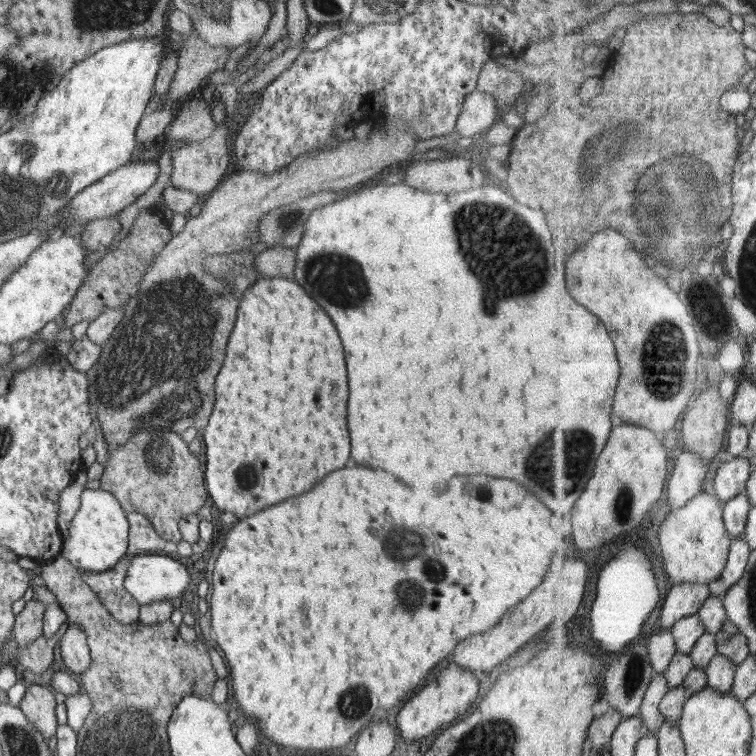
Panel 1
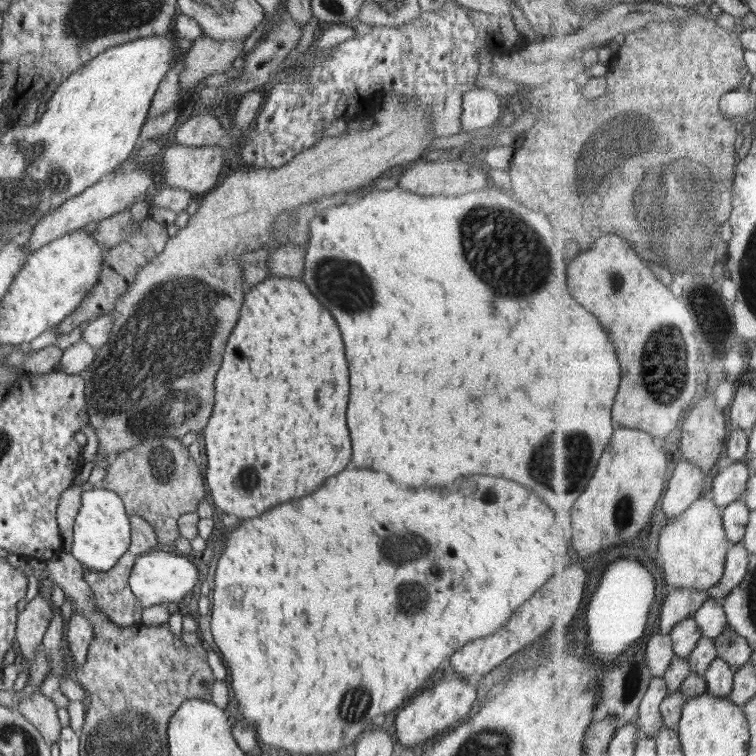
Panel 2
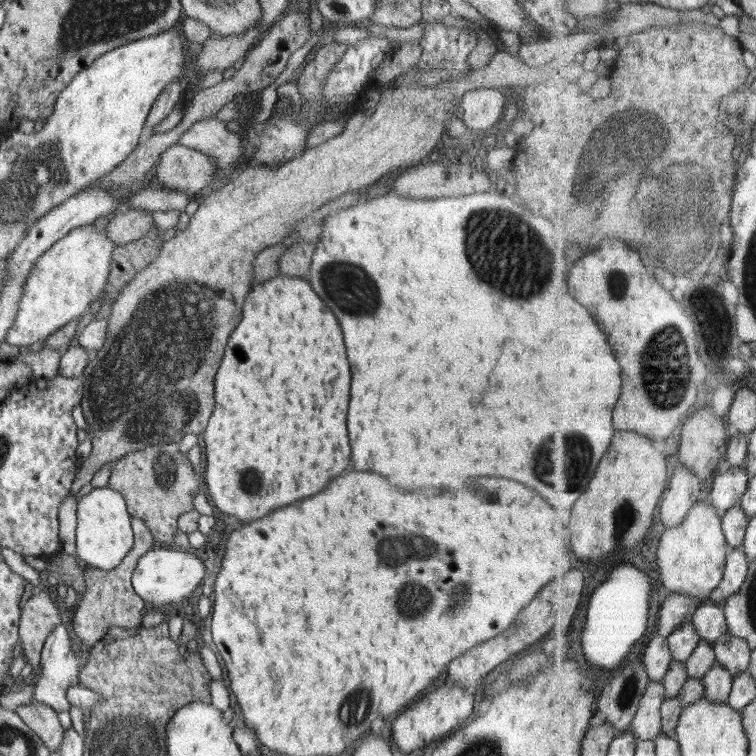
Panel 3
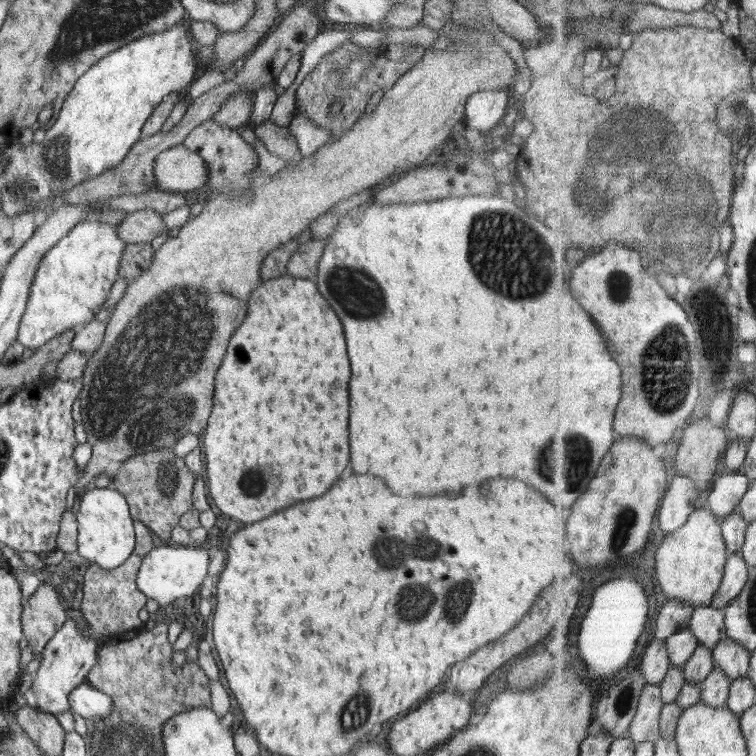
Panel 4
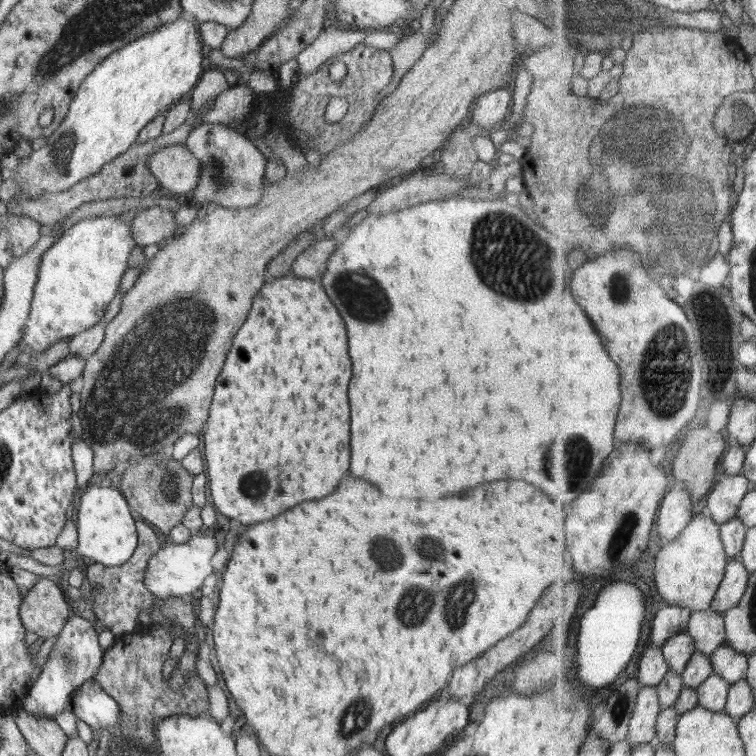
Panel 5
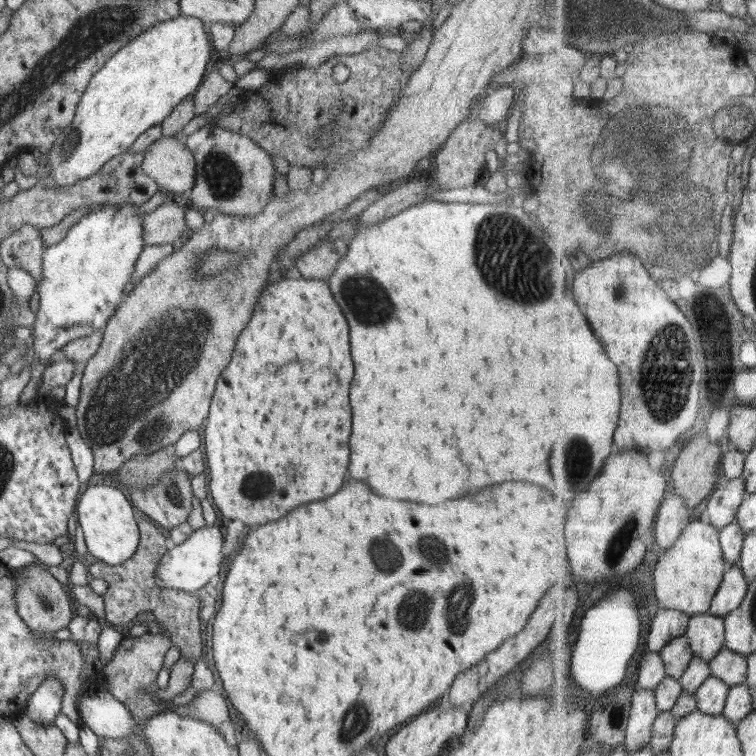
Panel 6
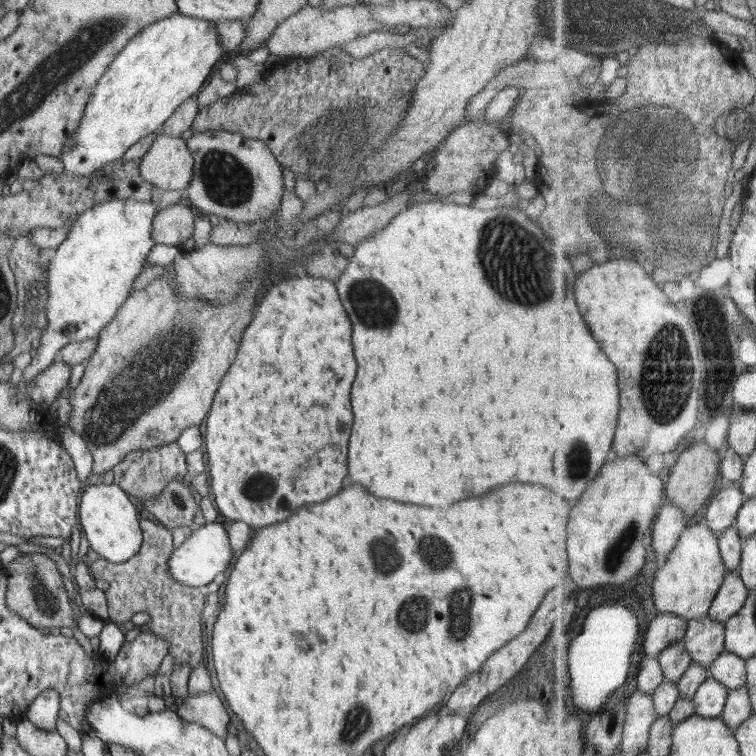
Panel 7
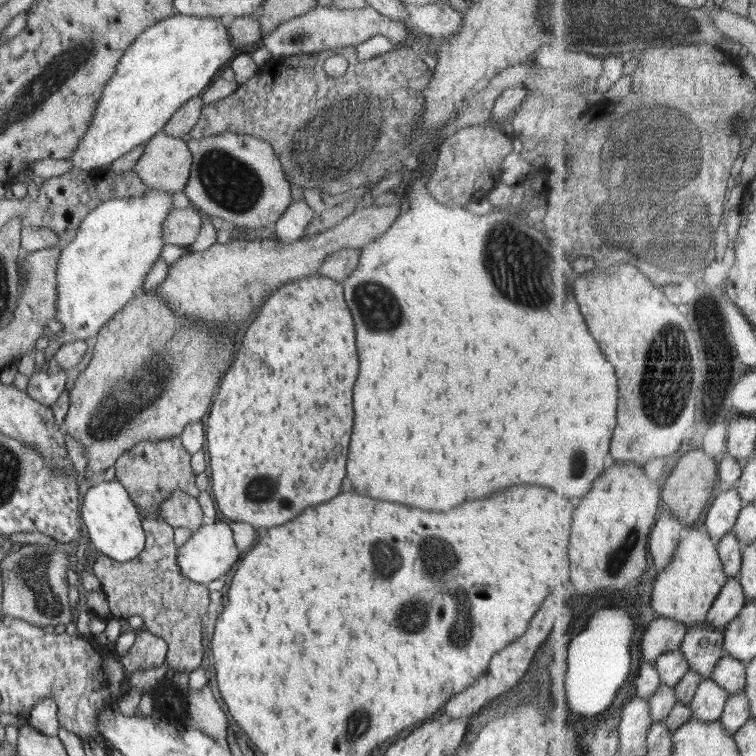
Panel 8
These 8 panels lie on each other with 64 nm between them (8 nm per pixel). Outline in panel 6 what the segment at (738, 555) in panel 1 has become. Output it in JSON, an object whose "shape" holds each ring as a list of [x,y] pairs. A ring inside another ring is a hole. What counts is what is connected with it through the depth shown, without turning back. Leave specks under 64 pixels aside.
{"shape":[[[734,564],[727,572],[727,577],[713,602],[712,613],[728,616],[744,604],[750,594],[751,582],[744,572],[743,566]]]}

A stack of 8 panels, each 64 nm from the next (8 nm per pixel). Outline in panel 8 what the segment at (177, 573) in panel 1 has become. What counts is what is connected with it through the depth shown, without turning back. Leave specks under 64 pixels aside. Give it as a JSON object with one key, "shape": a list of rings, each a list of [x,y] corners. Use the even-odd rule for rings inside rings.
{"shape":[[[223,521],[205,523],[196,531],[193,531],[188,542],[178,548],[177,565],[181,573],[190,581],[208,585],[216,578],[228,574],[232,566],[239,561],[240,552],[234,543],[234,534],[230,526]]]}

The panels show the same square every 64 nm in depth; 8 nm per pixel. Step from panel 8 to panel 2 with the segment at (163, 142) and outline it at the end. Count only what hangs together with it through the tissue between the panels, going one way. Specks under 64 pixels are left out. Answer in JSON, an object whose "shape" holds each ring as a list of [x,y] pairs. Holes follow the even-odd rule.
{"shape":[[[169,146],[163,155],[164,186],[186,190],[193,194],[210,192],[226,161],[224,146]]]}

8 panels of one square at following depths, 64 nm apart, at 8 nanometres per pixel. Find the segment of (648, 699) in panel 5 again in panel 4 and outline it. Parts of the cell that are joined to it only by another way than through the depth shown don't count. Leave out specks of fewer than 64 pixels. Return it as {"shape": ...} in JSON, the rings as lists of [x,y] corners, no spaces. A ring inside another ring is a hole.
{"shape":[[[649,683],[641,699],[639,713],[633,722],[631,736],[640,743],[657,743],[663,738],[662,717],[667,702],[659,683]]]}

